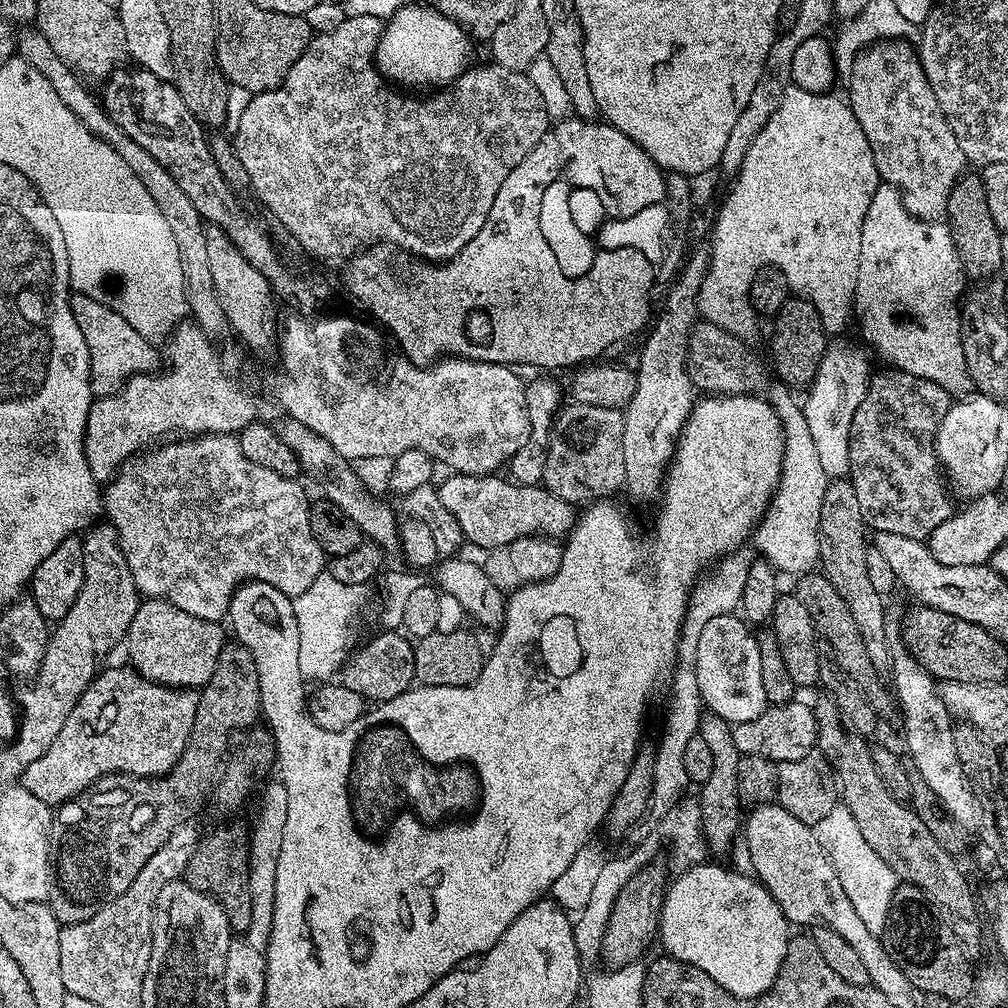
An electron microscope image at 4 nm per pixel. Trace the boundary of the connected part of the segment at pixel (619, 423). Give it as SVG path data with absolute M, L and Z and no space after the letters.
M568 402L557 412L544 455L543 487L573 506L604 502L624 488L626 462L622 462L624 414L619 408Z

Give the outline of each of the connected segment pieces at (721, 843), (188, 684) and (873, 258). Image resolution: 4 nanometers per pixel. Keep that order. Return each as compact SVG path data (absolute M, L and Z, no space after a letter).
M708 714L701 719L698 733L706 746L710 746L710 754L714 758L714 770L710 770L710 778L706 778L704 784L699 785L698 803L700 817L704 831L704 842L709 853L724 852L732 843L737 843L738 833L742 828L742 805L738 798L738 784L736 782L736 767L740 761L740 752L734 746L732 728L726 721L717 716Z
M145 599L128 627L126 645L128 644L128 656L132 659L131 667L156 684L167 684L170 688L199 690L206 682L210 682L214 666L218 666L220 651L224 649L226 637L220 627L219 623L186 614L186 610L174 606L169 600Z
M881 183L874 198L870 198L870 210L866 210L866 218L862 222L861 257L858 261L854 308L858 316L860 312L860 324L864 327L865 338L892 363L889 365L899 371L933 380L949 394L964 394L970 388L960 337L958 307L965 291L964 283L964 269L960 266L958 250L947 223L914 218L914 214L906 210L900 192L890 184Z

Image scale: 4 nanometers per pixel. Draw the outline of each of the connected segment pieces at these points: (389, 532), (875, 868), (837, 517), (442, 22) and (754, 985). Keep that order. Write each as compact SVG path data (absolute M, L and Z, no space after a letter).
M291 418L285 419L285 421L284 425L279 425L278 431L282 442L286 442L286 446L296 455L301 469L305 473L308 471L312 476L320 476L323 472L328 472L328 481L324 484L325 490L328 491L325 492L327 499L338 505L352 519L354 526L358 526L361 537L377 544L382 550L399 549L398 519L396 520L391 510L382 501L371 496L364 489L363 482L356 477L356 472L352 469L355 467L349 466L343 456L340 456L321 436L314 434L306 426L302 426Z
M837 806L822 818L822 822L814 825L818 842L822 842L828 851L830 862L838 874L838 882L842 882L842 890L846 890L846 898L854 904L858 918L866 924L866 930L877 934L883 933L886 914L890 910L890 898L898 883L894 870L874 854L873 848L862 838L862 830L858 830L858 822L854 822L854 814L843 806Z
M833 479L822 498L818 564L824 577L844 599L848 613L854 618L854 626L858 626L858 634L862 634L866 642L869 654L874 658L880 658L884 652L885 597L876 592L870 578L866 578L866 550L869 545L864 541L864 532L866 533L866 525L858 506L858 494L854 494L851 479Z
M412 2L407 8L399 8L383 25L374 59L376 67L380 69L380 75L389 81L397 80L397 82L392 81L397 85L413 84L416 88L424 88L427 84L447 86L453 80L457 80L473 63L472 47L474 47L473 41L464 31L464 27L451 16L447 16L445 12L433 6L423 8L422 5Z
M701 862L685 867L684 873L673 884L671 881L667 885L658 913L658 940L664 943L663 951L667 955L693 964L696 968L744 968L748 975L747 995L758 997L771 990L786 956L786 946L790 939L788 919L759 880L751 875L743 876L740 872L730 872L718 864L708 863Z

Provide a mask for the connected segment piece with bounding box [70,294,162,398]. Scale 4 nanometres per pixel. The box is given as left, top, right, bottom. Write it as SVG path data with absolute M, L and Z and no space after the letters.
M76 294L70 299L70 310L74 314L74 322L78 322L78 330L82 330L82 338L86 338L86 350L90 350L93 397L114 394L130 377L139 376L141 372L154 372L161 367L162 356L156 353L157 345L138 334L138 330L134 330L122 314L110 310L110 306Z

